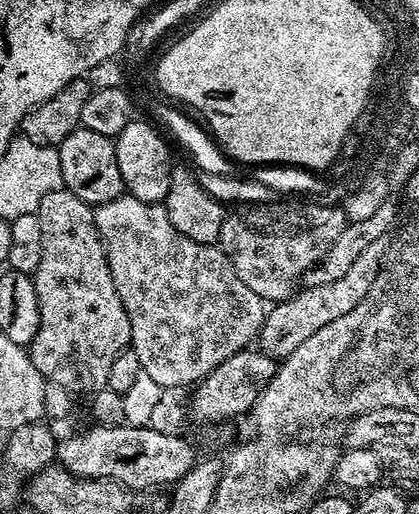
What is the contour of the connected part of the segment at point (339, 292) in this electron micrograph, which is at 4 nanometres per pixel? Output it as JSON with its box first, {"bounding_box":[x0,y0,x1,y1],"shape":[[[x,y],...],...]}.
{"bounding_box":[257,239,388,361],"shape":[[[387,239],[373,241],[373,245],[361,249],[357,261],[353,261],[353,266],[349,268],[349,273],[344,273],[338,281],[329,281],[329,285],[324,287],[303,287],[296,290],[290,299],[274,304],[264,314],[263,327],[257,336],[258,350],[276,361],[282,361],[289,353],[293,353],[293,349],[297,349],[297,345],[313,337],[317,329],[322,329],[324,325],[329,325],[329,321],[337,321],[337,317],[345,317],[345,313],[357,309],[357,305],[365,301],[369,289],[373,289],[373,281],[377,281],[377,273],[388,246]]]}

